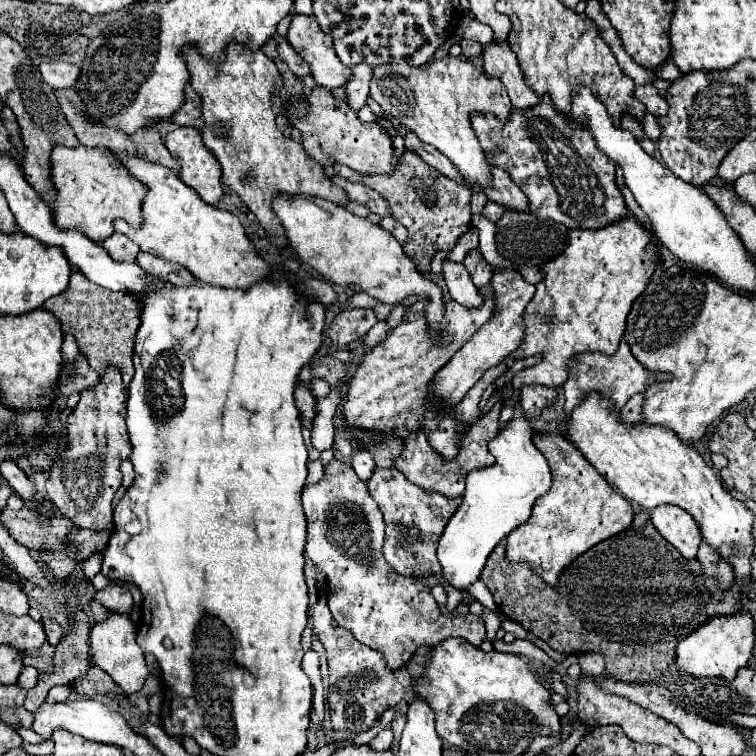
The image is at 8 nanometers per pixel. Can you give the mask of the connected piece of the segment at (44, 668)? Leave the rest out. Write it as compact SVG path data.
M46 641L46 643L44 643L42 647L38 647L38 649L24 651L24 653L22 653L22 661L24 661L24 665L30 665L30 667L38 669L40 675L42 675L42 673L52 673L52 671L54 671L54 661L52 661L52 659L54 659L54 651L56 651L56 647Z

